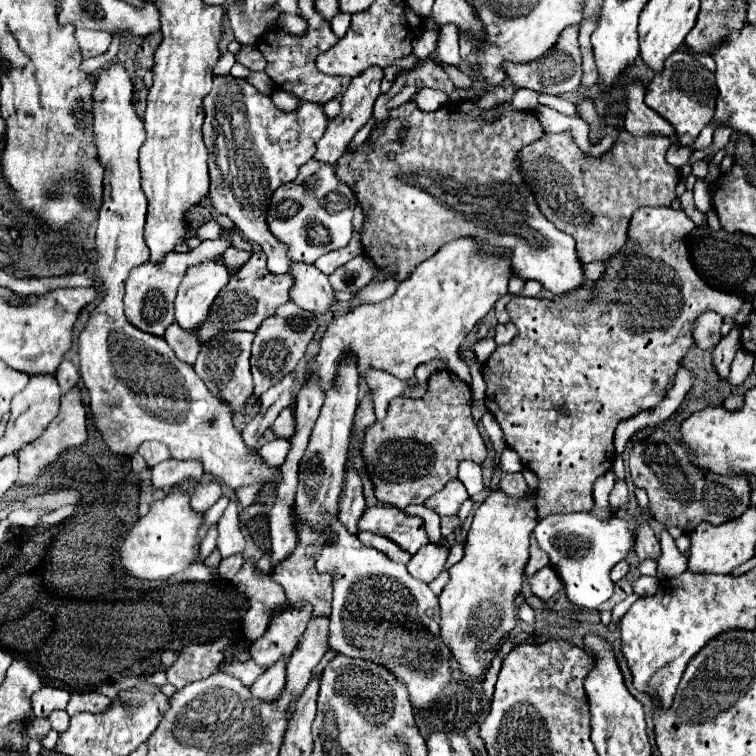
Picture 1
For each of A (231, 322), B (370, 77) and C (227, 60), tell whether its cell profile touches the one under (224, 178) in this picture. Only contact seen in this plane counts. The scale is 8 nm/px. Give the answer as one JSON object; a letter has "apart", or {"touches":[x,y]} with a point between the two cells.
{"A":{"touches":[266,264]},"B":{"touches":[321,137]},"C":{"touches":[222,75]}}

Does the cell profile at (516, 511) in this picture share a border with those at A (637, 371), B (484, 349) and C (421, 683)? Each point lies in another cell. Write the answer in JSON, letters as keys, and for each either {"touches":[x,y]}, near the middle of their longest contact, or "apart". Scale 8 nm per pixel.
{"A":{"touches":[535,508]},"B":"apart","C":{"touches":[441,637]}}

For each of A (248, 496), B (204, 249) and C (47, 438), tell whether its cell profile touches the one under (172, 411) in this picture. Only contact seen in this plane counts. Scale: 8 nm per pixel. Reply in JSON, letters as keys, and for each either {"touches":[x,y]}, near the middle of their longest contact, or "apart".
{"A":{"touches":[249,485]},"B":{"touches":[124,305]},"C":{"touches":[88,411]}}

